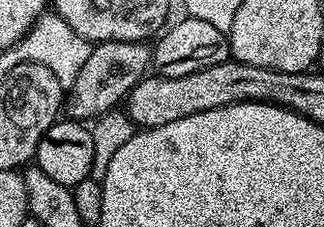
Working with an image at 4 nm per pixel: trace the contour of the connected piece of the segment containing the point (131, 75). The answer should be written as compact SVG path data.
M101 40L93 52L82 62L78 78L66 92L66 112L71 119L92 122L106 115L125 99L128 91L149 75L152 63L152 48L139 40Z

